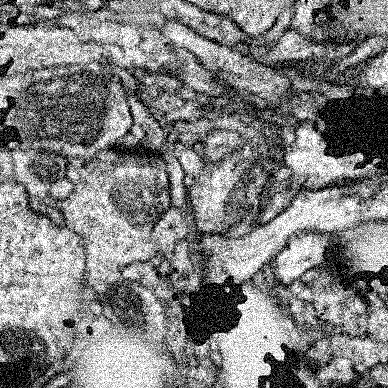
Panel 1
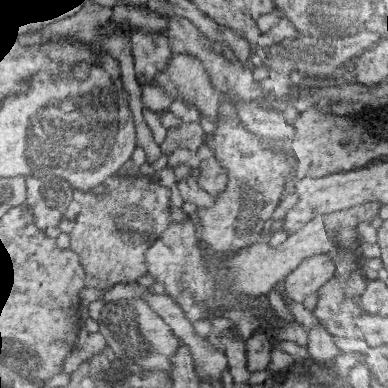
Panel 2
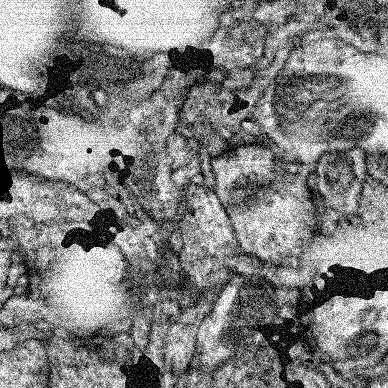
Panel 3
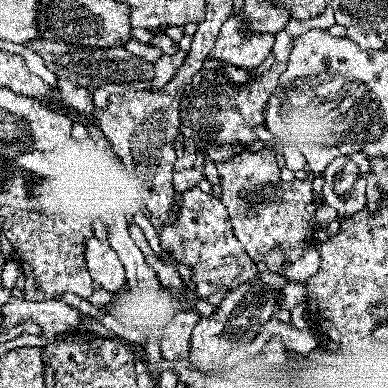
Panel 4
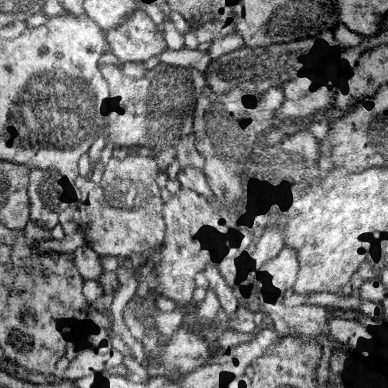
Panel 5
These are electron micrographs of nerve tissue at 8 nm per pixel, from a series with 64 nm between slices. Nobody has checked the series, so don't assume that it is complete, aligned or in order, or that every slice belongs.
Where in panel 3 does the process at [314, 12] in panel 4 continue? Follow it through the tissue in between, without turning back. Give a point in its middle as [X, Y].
[274, 13]

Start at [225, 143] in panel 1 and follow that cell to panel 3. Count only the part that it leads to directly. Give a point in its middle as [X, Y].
[176, 148]

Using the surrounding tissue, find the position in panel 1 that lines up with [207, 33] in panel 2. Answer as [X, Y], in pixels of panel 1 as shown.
[191, 22]

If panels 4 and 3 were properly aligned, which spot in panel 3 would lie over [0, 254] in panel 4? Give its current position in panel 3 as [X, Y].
[4, 253]

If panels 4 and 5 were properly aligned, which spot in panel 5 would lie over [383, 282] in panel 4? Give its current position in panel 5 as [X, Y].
[19, 289]

